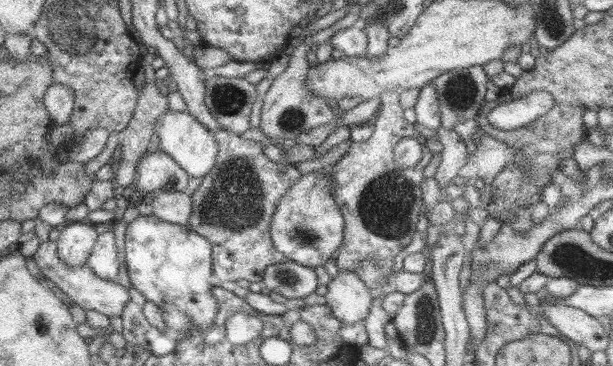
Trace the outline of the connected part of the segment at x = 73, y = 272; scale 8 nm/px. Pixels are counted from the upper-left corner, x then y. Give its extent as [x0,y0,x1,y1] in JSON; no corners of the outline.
[32,241,131,317]

